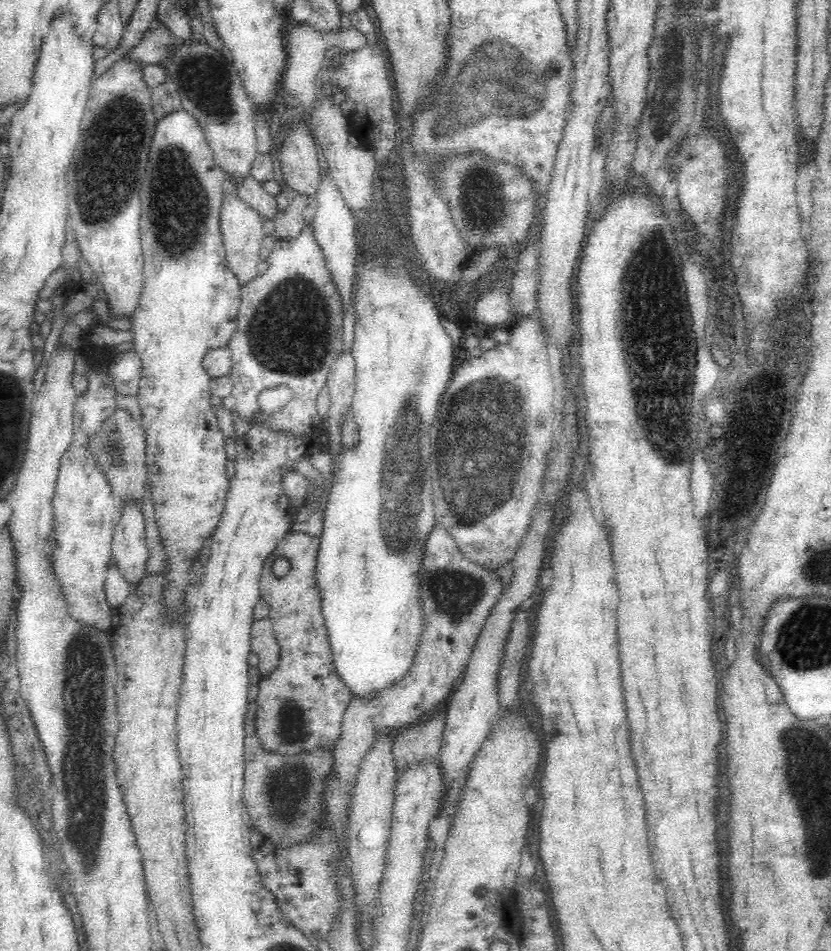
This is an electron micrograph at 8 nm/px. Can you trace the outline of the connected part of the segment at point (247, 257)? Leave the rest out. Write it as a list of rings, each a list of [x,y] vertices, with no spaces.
[[[225,194],[220,216],[220,228],[226,251],[226,264],[234,271],[240,285],[253,279],[260,260],[260,248],[264,240],[264,220],[240,195]]]

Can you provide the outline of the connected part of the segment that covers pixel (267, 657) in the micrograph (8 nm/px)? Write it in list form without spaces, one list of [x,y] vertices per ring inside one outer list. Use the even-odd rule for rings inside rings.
[[[269,618],[255,620],[251,626],[251,651],[259,657],[260,676],[270,676],[280,664],[280,646]]]

